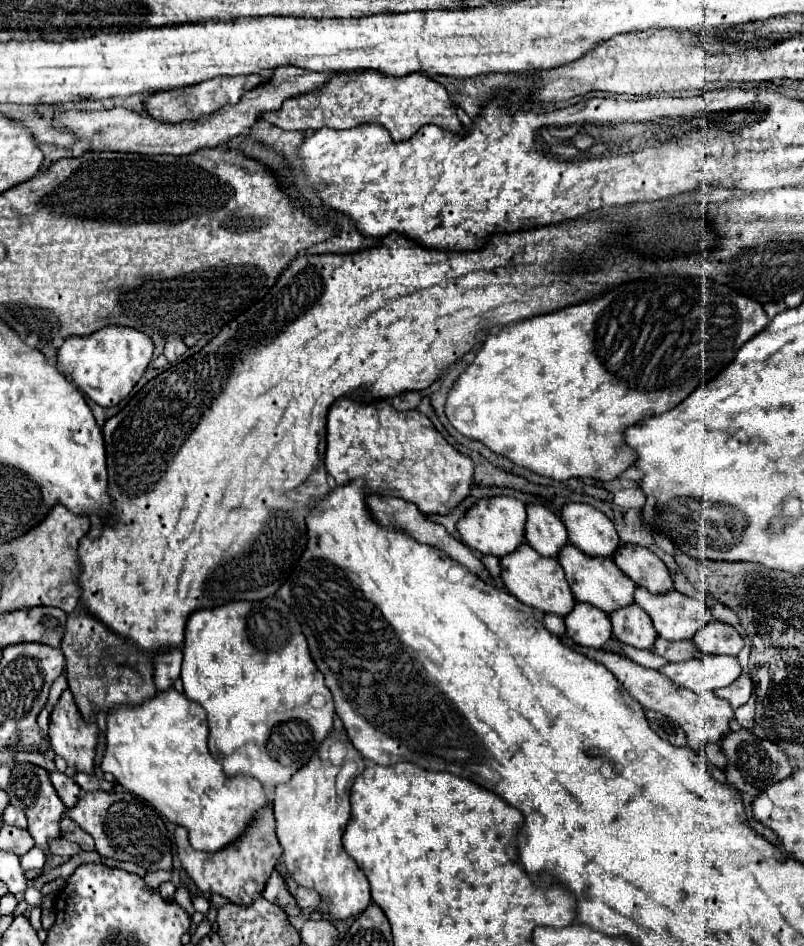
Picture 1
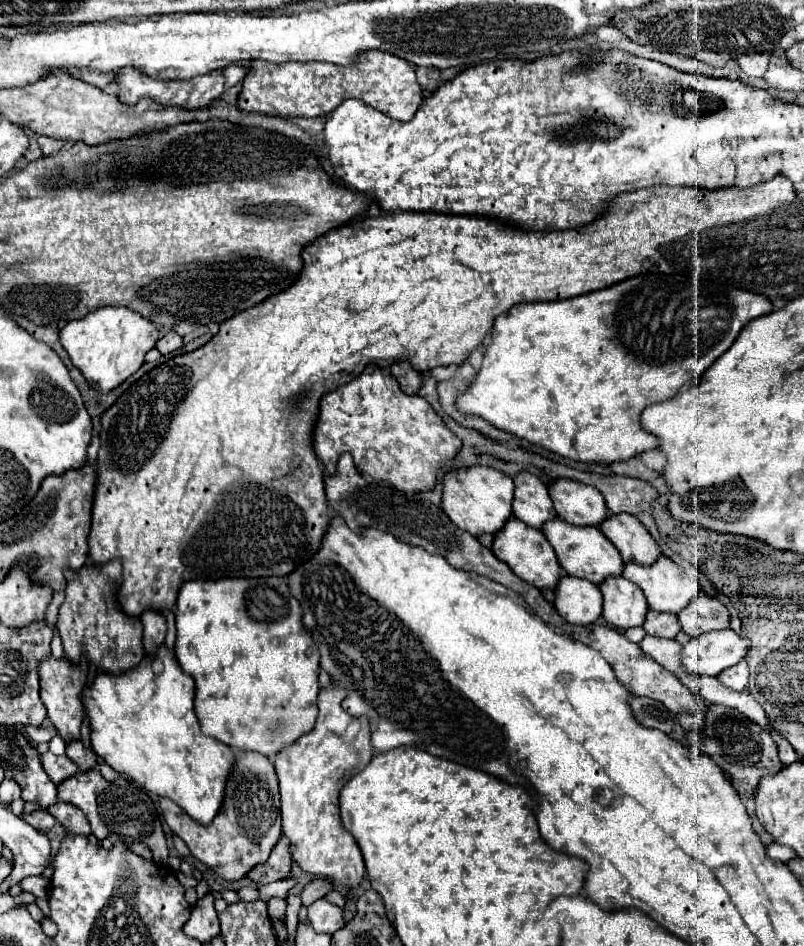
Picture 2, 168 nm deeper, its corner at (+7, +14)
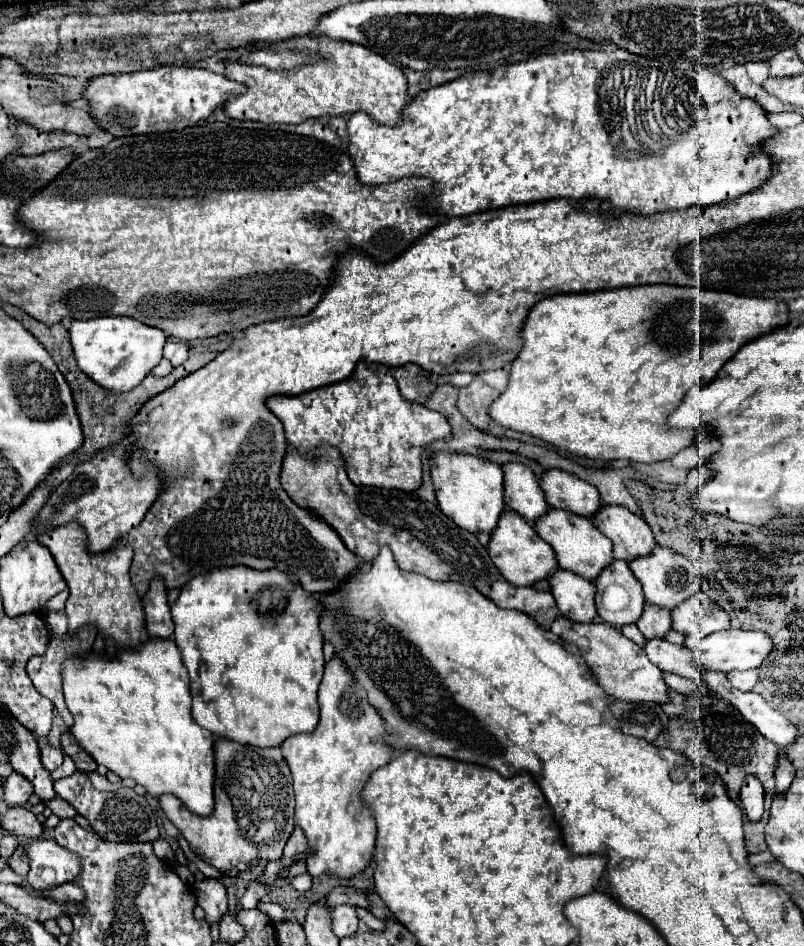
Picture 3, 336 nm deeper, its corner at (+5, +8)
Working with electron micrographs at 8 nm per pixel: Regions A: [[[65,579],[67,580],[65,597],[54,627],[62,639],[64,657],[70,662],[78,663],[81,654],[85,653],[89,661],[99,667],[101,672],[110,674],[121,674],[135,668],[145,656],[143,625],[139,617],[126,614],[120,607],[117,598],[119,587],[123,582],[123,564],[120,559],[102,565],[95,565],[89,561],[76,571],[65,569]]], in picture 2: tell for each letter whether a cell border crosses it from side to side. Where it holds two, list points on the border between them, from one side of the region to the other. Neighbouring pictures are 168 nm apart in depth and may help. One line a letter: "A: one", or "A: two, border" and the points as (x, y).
A: one

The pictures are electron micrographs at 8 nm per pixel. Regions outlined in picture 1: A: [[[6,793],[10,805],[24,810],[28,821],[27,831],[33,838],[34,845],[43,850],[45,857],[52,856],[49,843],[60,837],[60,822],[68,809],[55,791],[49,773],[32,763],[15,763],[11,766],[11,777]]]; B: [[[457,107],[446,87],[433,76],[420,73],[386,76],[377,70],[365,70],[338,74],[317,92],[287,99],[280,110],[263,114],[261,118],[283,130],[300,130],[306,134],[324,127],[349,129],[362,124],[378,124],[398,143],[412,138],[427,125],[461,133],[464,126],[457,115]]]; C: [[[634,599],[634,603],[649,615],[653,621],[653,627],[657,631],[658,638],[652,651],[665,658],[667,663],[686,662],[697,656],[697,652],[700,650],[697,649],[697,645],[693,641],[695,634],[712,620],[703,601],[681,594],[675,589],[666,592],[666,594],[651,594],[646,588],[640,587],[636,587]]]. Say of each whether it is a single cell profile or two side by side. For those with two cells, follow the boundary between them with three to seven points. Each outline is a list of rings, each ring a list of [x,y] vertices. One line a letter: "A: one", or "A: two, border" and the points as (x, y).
A: one
B: one
C: two, border (658, 637), (671, 640), (692, 640)

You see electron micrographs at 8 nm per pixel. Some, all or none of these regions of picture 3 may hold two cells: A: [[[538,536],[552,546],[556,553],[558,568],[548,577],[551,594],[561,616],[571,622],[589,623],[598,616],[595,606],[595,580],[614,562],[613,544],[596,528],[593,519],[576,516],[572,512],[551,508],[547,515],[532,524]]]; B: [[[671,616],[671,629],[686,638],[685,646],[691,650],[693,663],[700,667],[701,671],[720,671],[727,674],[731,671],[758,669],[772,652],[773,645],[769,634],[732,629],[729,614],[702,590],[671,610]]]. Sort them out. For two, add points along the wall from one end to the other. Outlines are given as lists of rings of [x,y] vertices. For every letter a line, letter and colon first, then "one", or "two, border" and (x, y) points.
A: two, border (558, 567), (576, 574), (594, 581)
B: two, border (730, 628), (712, 632), (691, 651)

